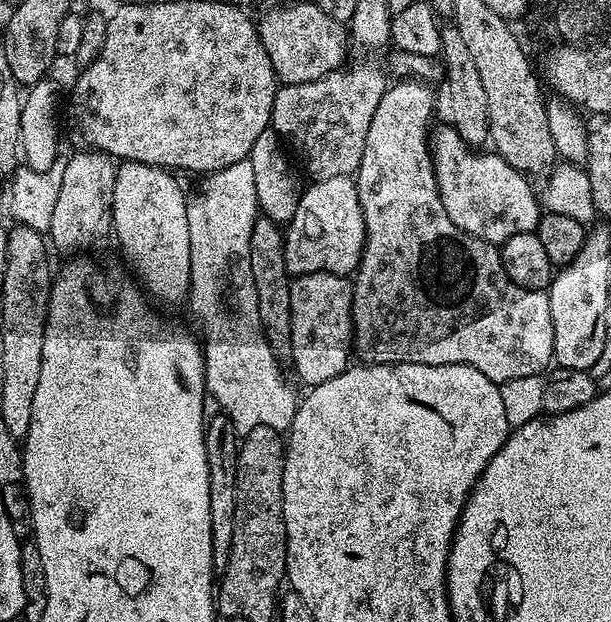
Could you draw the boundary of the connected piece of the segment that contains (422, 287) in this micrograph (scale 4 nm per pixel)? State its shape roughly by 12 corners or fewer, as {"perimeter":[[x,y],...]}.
{"perimeter":[[423,81],[386,89],[355,175],[362,363],[554,361],[549,295],[439,196]]}

